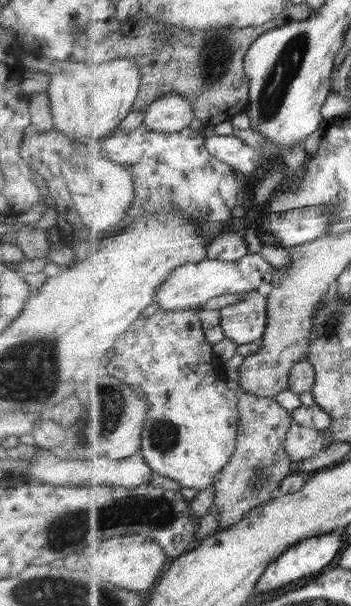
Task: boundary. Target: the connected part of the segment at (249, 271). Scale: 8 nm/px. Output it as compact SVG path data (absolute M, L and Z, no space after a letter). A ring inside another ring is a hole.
M259 253L248 254L237 262L210 258L196 263L189 262L170 275L170 278L156 292L154 300L160 309L167 311L196 309L220 295L266 290L275 280L275 273L274 266L262 258Z

